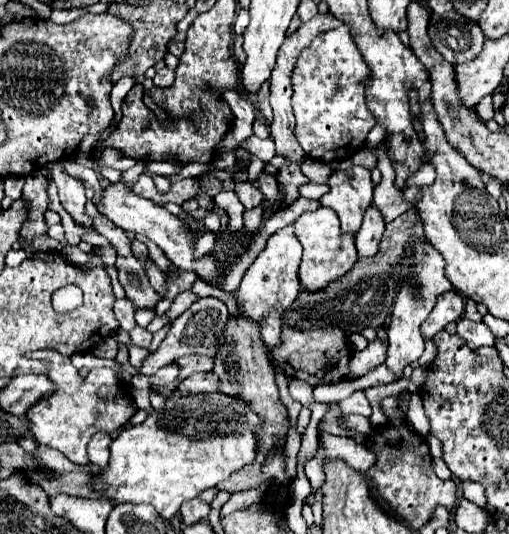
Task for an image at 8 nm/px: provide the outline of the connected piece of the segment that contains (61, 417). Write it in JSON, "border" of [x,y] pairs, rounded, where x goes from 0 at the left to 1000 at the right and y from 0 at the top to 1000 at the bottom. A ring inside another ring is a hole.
{"border":[[[86,654],[55,661],[51,669],[90,676],[90,702],[106,717],[102,740],[83,743],[67,762],[51,770],[51,785],[59,792],[55,807],[63,811],[75,833],[114,841],[118,848],[126,848],[130,860],[138,860],[149,871],[173,867],[173,822],[181,822],[189,807],[232,807],[263,777],[251,732],[232,721],[224,691],[181,691],[169,706],[157,706],[153,691],[138,680],[138,669],[126,669],[110,657]]]}

